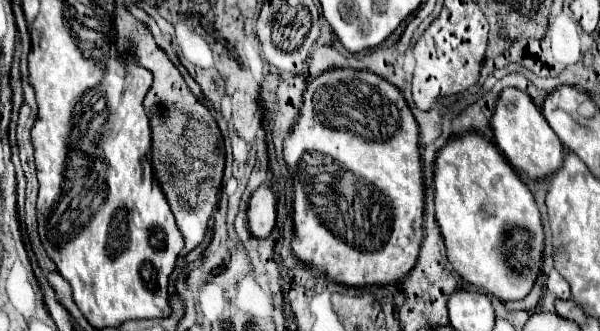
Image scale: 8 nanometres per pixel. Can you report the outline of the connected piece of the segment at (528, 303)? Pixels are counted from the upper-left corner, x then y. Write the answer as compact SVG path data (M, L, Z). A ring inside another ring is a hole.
M539 275L539 279L537 279L533 291L531 291L525 299L521 299L521 301L511 301L511 303L505 303L505 305L507 305L509 309L533 309L533 307L537 307L539 297L541 297L541 285L543 285L543 275Z

